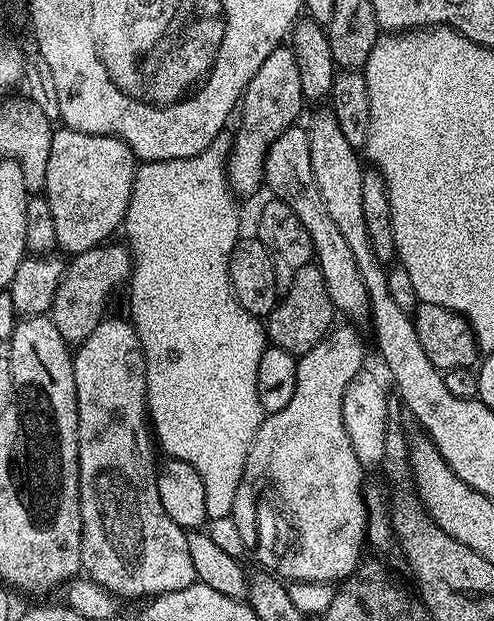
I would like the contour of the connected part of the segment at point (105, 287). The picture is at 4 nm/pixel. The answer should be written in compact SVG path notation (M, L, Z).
M112 244L95 245L90 251L75 254L65 264L58 291L54 291L50 316L54 327L58 327L58 335L62 335L62 339L68 342L69 346L79 346L81 341L85 341L96 330L98 323L105 320L104 308L108 305L108 296L111 295L112 289L129 284L132 255L128 252L127 244Z

